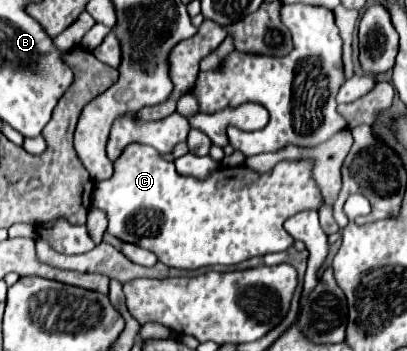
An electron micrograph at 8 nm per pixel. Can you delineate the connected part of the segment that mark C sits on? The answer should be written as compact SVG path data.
M131 143L127 145L127 149L121 153L121 157L113 163L115 165L115 173L113 177L105 179L105 181L97 181L95 183L95 191L93 191L93 207L101 209L107 213L107 219L109 219L109 227L107 227L107 233L121 239L123 243L133 243L133 245L139 245L147 251L153 251L161 263L165 263L167 267L175 267L175 269L185 269L185 271L193 271L193 269L201 269L201 267L211 267L211 265L237 265L245 259L251 259L251 257L261 257L261 255L267 255L267 253L277 253L277 251L285 251L291 243L293 243L293 237L283 229L283 221L303 209L319 209L321 205L321 193L315 185L315 181L311 179L311 161L281 161L279 165L275 165L275 169L271 173L255 173L247 167L221 167L219 171L215 171L209 179L205 181L199 181L195 177L185 177L185 175L179 175L177 169L175 169L175 163L173 161L165 161L161 157L161 153L157 153L155 149L147 147L147 145L139 145L139 143Z

